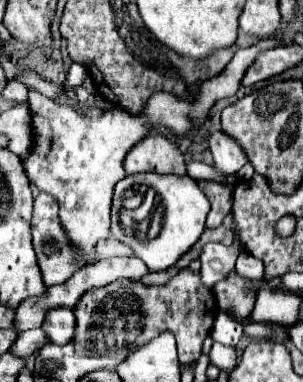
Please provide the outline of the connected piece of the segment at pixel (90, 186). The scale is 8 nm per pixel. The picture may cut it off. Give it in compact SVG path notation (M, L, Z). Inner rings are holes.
M266 38L248 48L242 48L216 78L202 82L194 96L180 98L176 94L160 90L146 100L138 114L130 114L128 110L112 106L94 120L78 114L70 106L62 106L42 96L36 90L30 90L28 102L32 110L36 146L30 152L28 160L24 160L24 170L30 182L38 186L38 190L52 194L60 202L60 222L64 224L72 246L76 246L84 258L92 258L96 242L110 236L110 202L116 182L126 176L124 158L128 152L142 138L146 138L154 126L168 128L174 138L184 138L188 132L200 128L216 100L234 96L240 90L242 78L258 54L282 44L282 38Z

